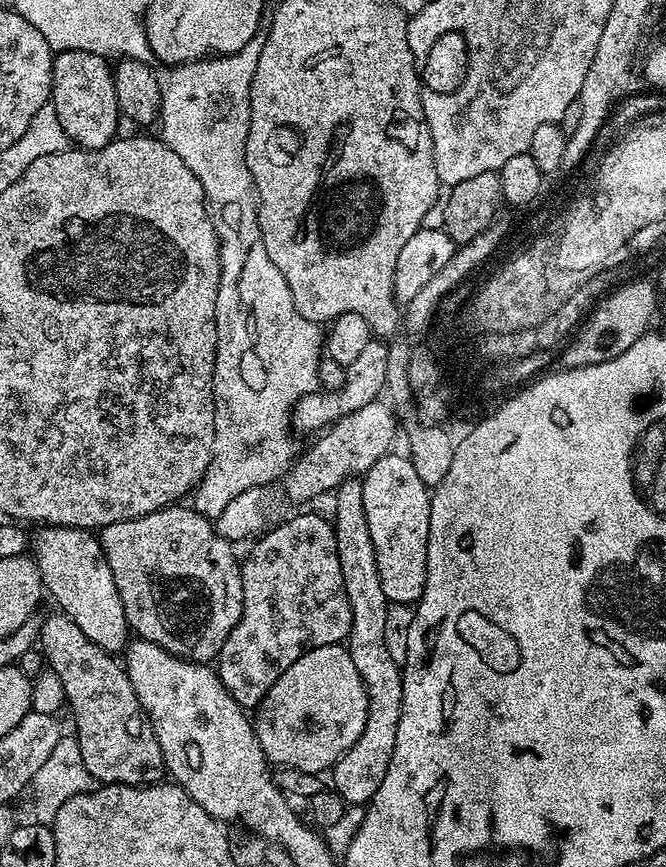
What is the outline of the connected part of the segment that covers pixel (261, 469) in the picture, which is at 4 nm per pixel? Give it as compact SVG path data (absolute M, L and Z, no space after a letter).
M263 39L251 40L246 46L242 46L240 52L234 52L229 56L218 56L215 58L205 58L194 60L191 64L177 64L168 66L159 73L160 82L160 110L158 113L159 139L164 141L190 170L202 182L202 190L206 197L208 214L212 217L212 225L216 231L216 237L220 240L220 281L218 282L218 294L216 295L216 357L214 358L214 378L212 379L212 393L214 394L214 446L212 447L212 461L206 470L206 474L200 479L200 483L194 489L194 507L197 512L209 518L223 517L226 506L228 506L236 495L243 491L250 490L251 487L262 487L264 485L274 485L278 475L284 474L298 456L296 450L296 440L292 437L294 432L294 409L300 399L308 396L311 392L317 391L320 385L320 356L322 360L322 345L325 333L321 325L315 324L313 320L302 318L298 314L298 306L294 306L294 298L290 294L290 286L286 286L286 278L270 262L270 254L266 254L266 246L262 242L262 234L258 226L258 214L256 213L256 190L252 186L252 175L246 166L244 151L246 150L246 134L250 126L250 82L254 82L254 69L258 67L258 54L262 54Z

